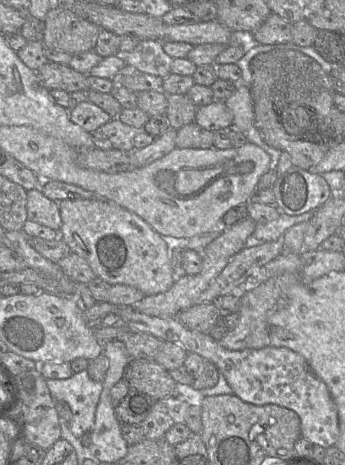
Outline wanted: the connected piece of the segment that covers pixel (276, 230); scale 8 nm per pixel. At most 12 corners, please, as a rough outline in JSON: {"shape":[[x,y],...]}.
{"shape":[[316,210],[295,216],[281,213],[257,223],[245,247],[276,241],[294,225],[309,221]]}

